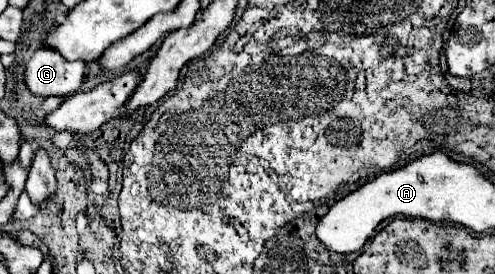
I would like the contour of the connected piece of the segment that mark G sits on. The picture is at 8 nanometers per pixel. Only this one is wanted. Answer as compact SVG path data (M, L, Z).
M39 48L25 64L25 86L35 96L71 96L85 76L85 62L67 62L51 48Z

